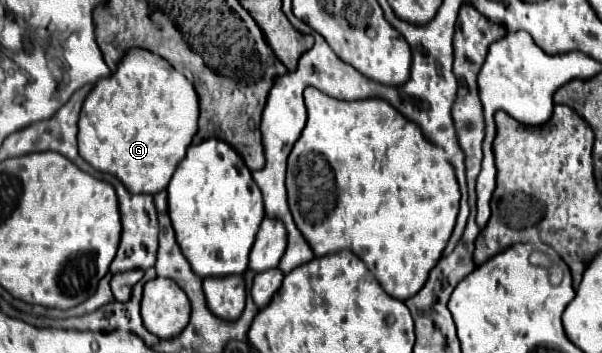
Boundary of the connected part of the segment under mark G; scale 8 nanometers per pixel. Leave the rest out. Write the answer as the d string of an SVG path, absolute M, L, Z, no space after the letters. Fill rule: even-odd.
M146 49L126 51L116 73L98 79L78 121L80 155L102 173L118 177L130 193L156 195L168 187L196 133L198 95L172 65Z

